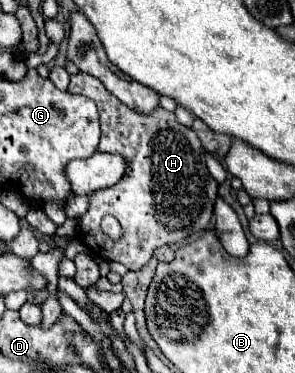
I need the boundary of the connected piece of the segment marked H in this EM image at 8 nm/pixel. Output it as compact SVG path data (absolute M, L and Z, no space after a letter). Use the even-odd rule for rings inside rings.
M90 74L72 76L68 92L84 94L96 102L102 128L98 150L114 152L128 160L124 178L106 190L90 194L90 208L80 218L78 236L96 256L120 262L130 270L140 270L156 248L176 244L208 226L218 196L218 184L206 168L204 148L192 128L182 126L174 112L162 108L156 108L156 112L148 116L130 110ZM104 214L112 214L120 222L122 236L118 240L102 232L100 220Z

